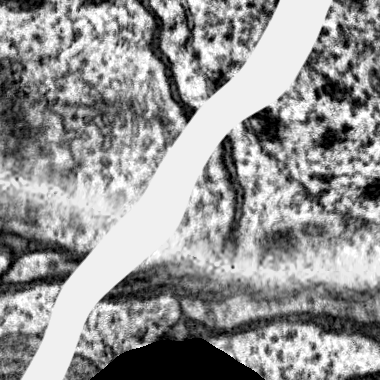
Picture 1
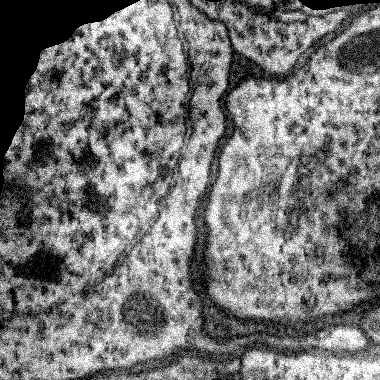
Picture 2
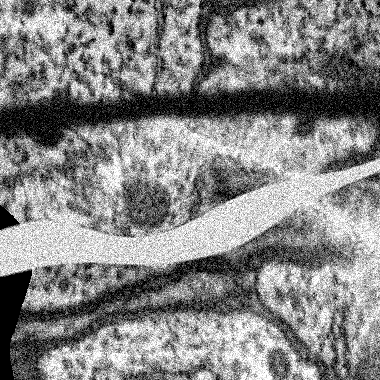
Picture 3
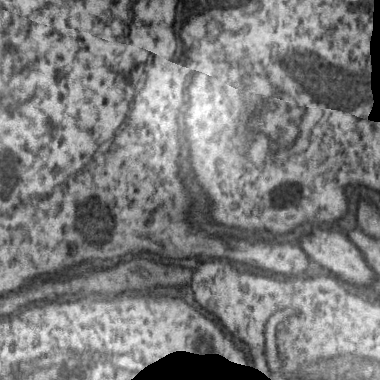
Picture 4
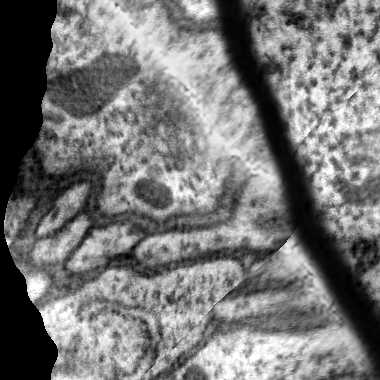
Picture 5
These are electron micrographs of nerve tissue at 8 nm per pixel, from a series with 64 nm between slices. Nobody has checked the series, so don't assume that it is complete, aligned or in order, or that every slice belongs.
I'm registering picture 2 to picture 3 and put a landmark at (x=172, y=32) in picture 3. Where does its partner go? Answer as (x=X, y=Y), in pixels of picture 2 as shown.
(x=200, y=105)

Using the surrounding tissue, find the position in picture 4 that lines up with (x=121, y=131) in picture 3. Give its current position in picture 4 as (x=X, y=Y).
(x=80, y=167)

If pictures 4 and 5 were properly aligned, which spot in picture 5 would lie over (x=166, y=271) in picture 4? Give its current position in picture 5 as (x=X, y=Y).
(x=236, y=311)

